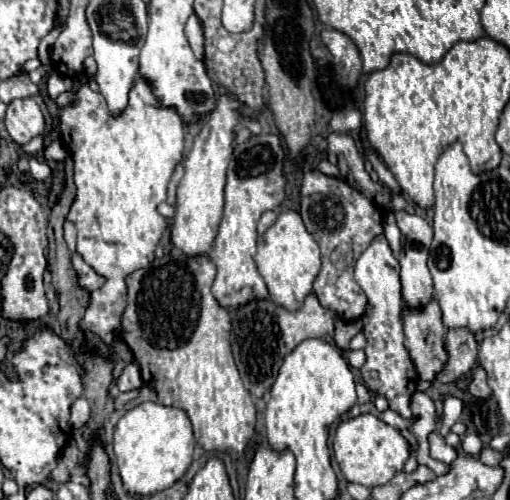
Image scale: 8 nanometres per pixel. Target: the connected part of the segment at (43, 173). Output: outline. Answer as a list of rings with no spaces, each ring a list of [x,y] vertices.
[[[31,156],[31,174],[37,182],[47,182],[47,178],[51,176],[51,168],[47,166],[47,162],[41,162],[37,156]]]

